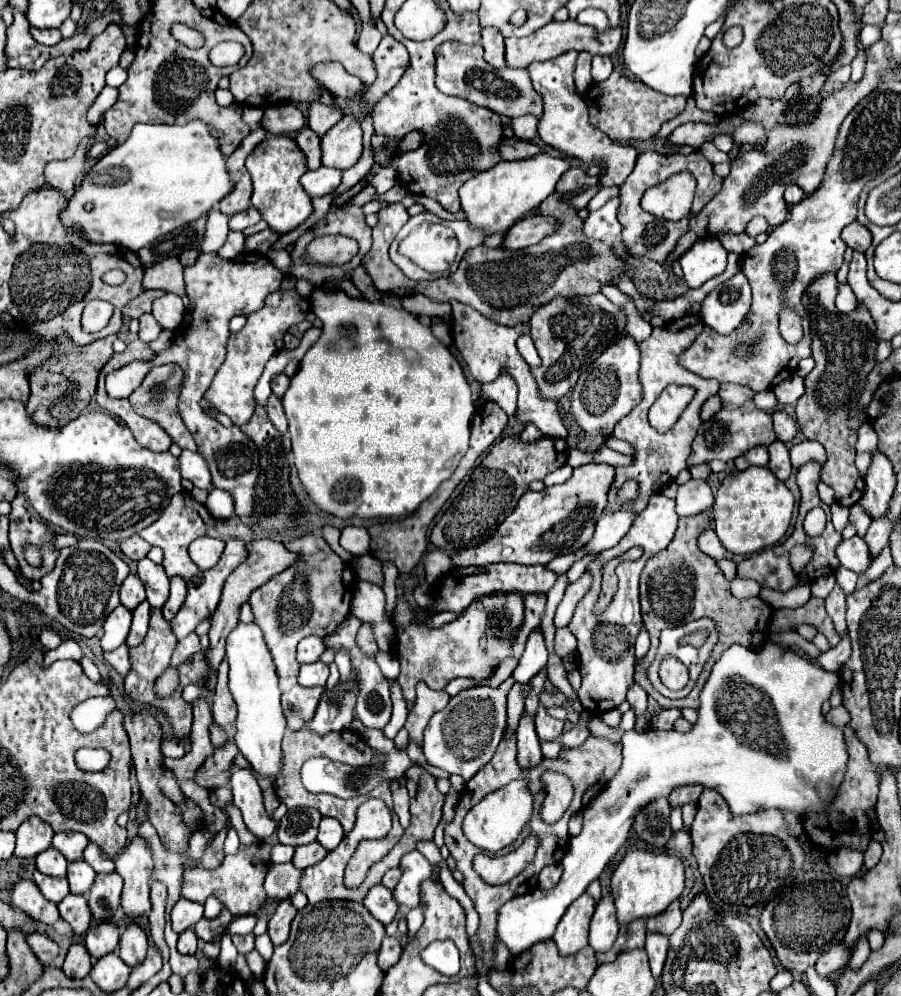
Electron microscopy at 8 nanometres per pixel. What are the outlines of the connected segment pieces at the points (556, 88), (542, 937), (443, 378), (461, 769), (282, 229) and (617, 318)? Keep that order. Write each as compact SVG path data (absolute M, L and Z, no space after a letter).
M567 51L567 53L559 55L559 57L555 57L555 59L529 65L529 75L531 75L533 87L535 87L535 91L539 91L543 95L543 101L545 101L545 115L539 121L539 137L547 145L563 151L569 157L599 163L603 167L601 183L605 187L623 185L623 181L633 171L633 165L635 165L635 159L637 159L639 153L633 147L617 145L603 131L595 129L589 123L587 105L585 105L583 97L575 91L575 85L573 85L575 57L577 57L577 51Z
M771 639L757 651L747 649L741 643L733 643L731 647L727 647L719 661L715 661L711 675L699 695L697 721L691 725L689 733L681 733L675 729L647 729L645 733L627 731L623 735L623 763L617 769L615 777L591 801L591 805L583 809L583 829L577 837L569 839L569 849L561 861L565 867L561 881L549 891L535 889L533 893L507 901L499 909L497 917L499 941L509 949L511 955L519 955L535 943L551 939L567 907L581 893L585 893L587 885L601 875L605 865L629 839L629 831L639 809L659 797L667 797L677 787L703 785L707 789L713 789L727 801L731 813L735 815L751 815L763 809L781 809L791 811L797 819L803 819L807 813L825 811L827 805L831 805L831 801L835 799L839 785L843 783L849 759L843 731L837 725L827 723L821 711L823 701L831 697L831 691L837 685L839 679L835 673L821 669L813 661L805 659L789 647L773 643Z
M313 289L311 293L311 311L323 321L323 335L319 341L309 347L305 357L299 363L297 373L291 379L291 387L282 397L282 404L289 419L289 433L293 439L293 453L295 453L295 467L299 471L299 479L313 499L313 503L335 517L349 519L377 519L377 517L405 517L413 513L445 479L453 475L461 457L469 449L469 425L475 413L475 403L471 399L471 387L463 375L459 361L451 355L451 351L433 337L431 329L421 325L415 315L407 313L405 309L395 309L393 305L385 305L383 301L367 301L367 299L351 299L343 291L327 291L327 289Z
M509 677L497 689L491 687L471 687L451 697L443 711L433 713L423 737L423 753L429 765L439 767L447 773L461 773L467 779L473 777L485 763L491 761L503 731L507 717L507 693L513 685Z
M269 135L267 141L259 143L255 151L247 157L247 171L253 179L251 203L269 223L269 229L273 229L279 235L285 235L309 219L309 215L313 213L311 197L299 183L299 177L307 171L307 165L305 155L299 151L293 139L285 135Z
M601 293L591 295L591 297L555 297L551 303L541 305L531 321L531 337L535 341L535 349L541 357L541 365L539 367L531 367L531 375L537 381L539 387L539 395L547 401L559 401L561 397L565 397L577 383L579 373L583 373L613 341L617 341L623 333L625 333L625 317L623 313Z

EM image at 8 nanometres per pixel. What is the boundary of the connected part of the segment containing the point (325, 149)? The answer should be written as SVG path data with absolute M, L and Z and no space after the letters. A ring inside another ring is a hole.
M345 115L339 125L329 129L327 135L321 139L321 163L325 167L345 171L359 161L361 151L361 127L355 115Z

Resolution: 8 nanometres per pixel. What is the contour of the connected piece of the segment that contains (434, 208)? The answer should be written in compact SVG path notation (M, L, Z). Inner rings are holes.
M423 195L416 196L416 202L421 204L426 210L431 211L432 213L436 214L443 220L446 221L453 221L453 220L465 220L466 216L462 210L459 212L452 214L444 210L439 203L435 200L427 198Z

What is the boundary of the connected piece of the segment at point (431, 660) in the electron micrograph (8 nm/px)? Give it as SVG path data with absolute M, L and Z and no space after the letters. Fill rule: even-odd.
M493 595L479 597L457 617L457 621L441 627L427 627L415 619L415 609L407 599L397 599L395 615L391 619L391 625L395 625L395 649L391 649L391 655L401 663L401 673L395 681L399 683L405 701L415 701L417 681L427 681L431 689L445 689L455 677L489 679L495 673L501 659L511 655L511 645L525 613L521 595L499 595L495 603L497 605L493 607Z

